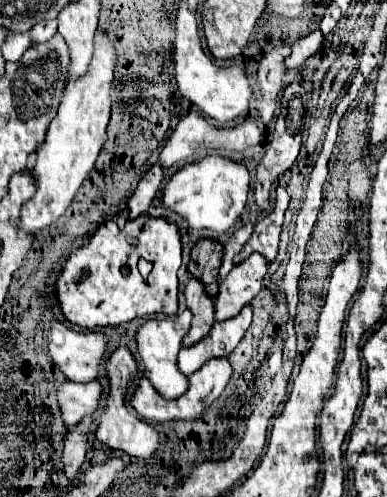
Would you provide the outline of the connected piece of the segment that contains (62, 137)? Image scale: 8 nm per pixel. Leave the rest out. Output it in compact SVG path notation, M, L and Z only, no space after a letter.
M96 31L96 47L88 71L80 79L66 83L64 97L60 101L58 113L52 119L46 139L36 151L36 165L32 175L38 179L36 195L24 203L20 213L20 227L26 233L40 233L44 227L54 223L72 203L78 187L94 169L96 157L106 143L106 127L110 119L110 91L116 69L116 41L112 31Z

